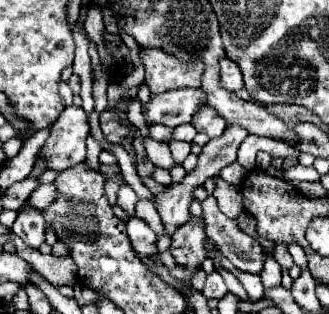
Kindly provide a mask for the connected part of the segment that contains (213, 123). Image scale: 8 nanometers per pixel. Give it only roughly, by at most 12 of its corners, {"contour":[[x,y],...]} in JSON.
{"contour":[[202,105],[192,125],[208,137],[220,137],[226,123],[208,105]]}

